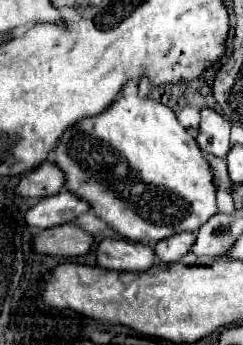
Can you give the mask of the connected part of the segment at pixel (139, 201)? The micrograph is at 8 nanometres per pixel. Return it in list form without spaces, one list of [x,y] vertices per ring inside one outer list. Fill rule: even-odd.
[[[127,83],[119,99],[101,115],[83,119],[75,129],[65,131],[51,157],[67,175],[65,189],[87,199],[107,225],[131,241],[161,241],[177,233],[195,233],[217,213],[213,173],[197,141],[179,125],[175,113],[151,99],[137,95],[137,83]]]

